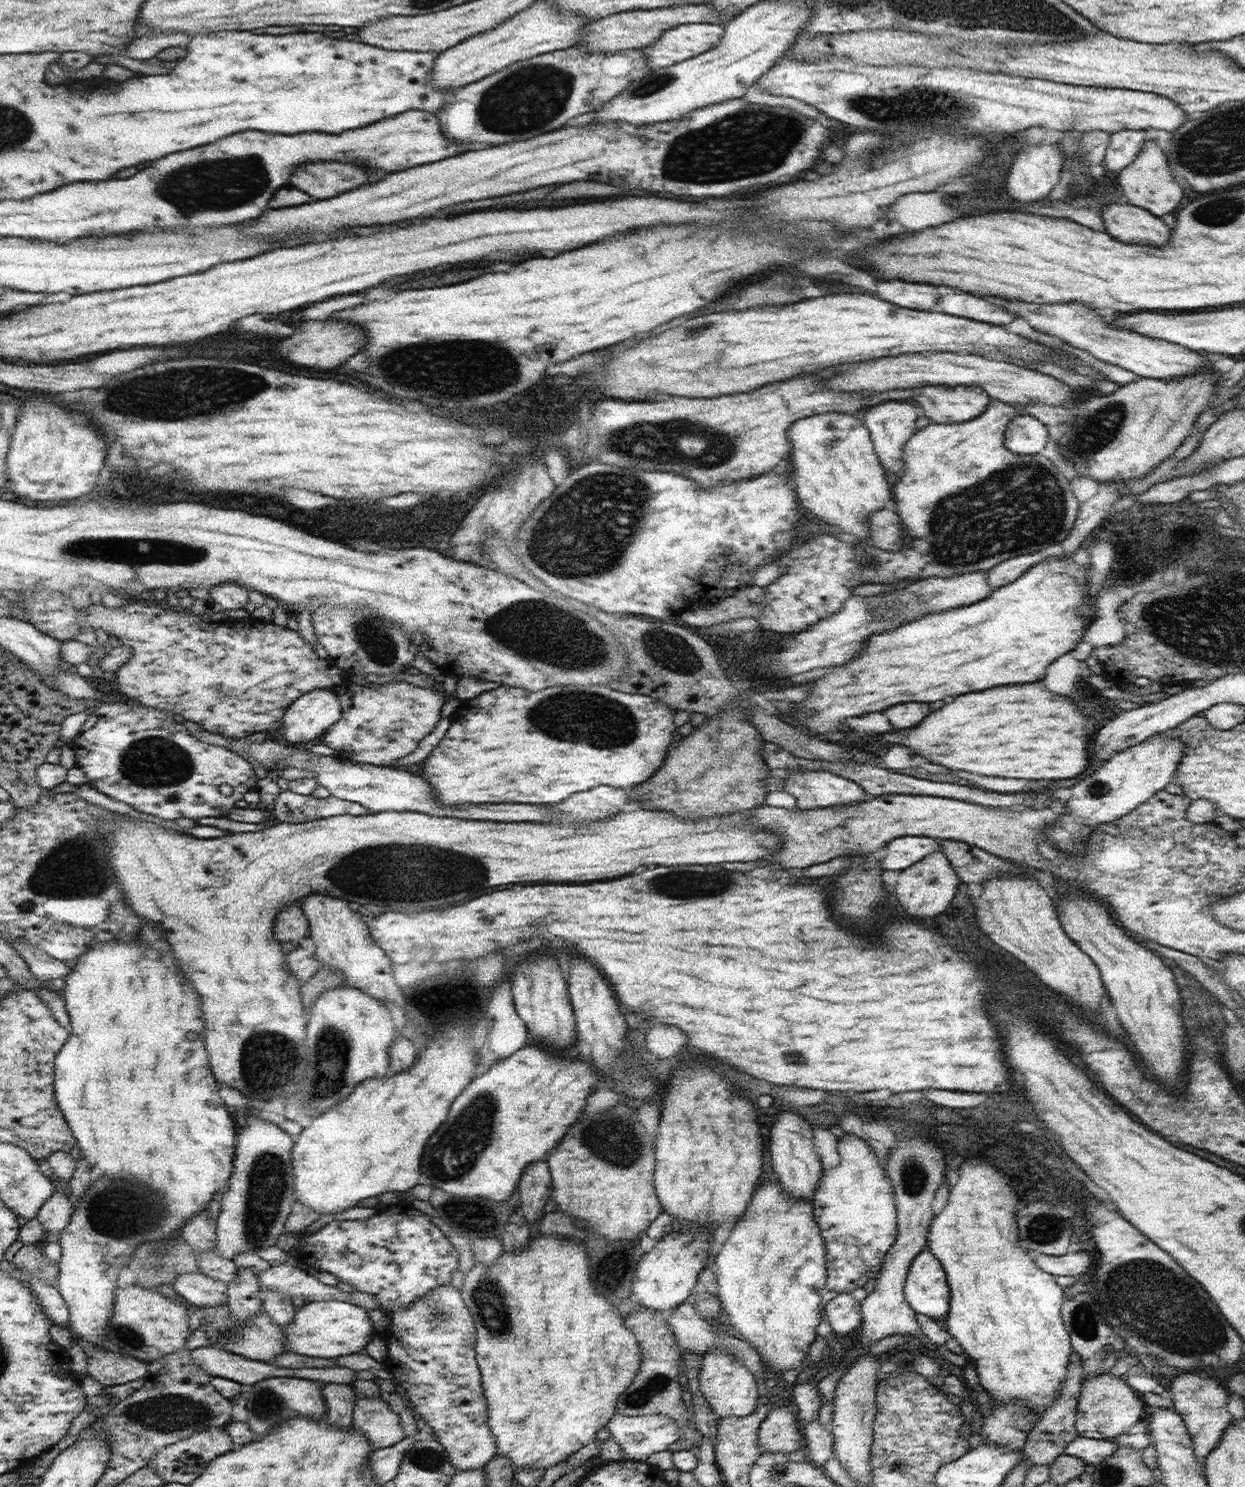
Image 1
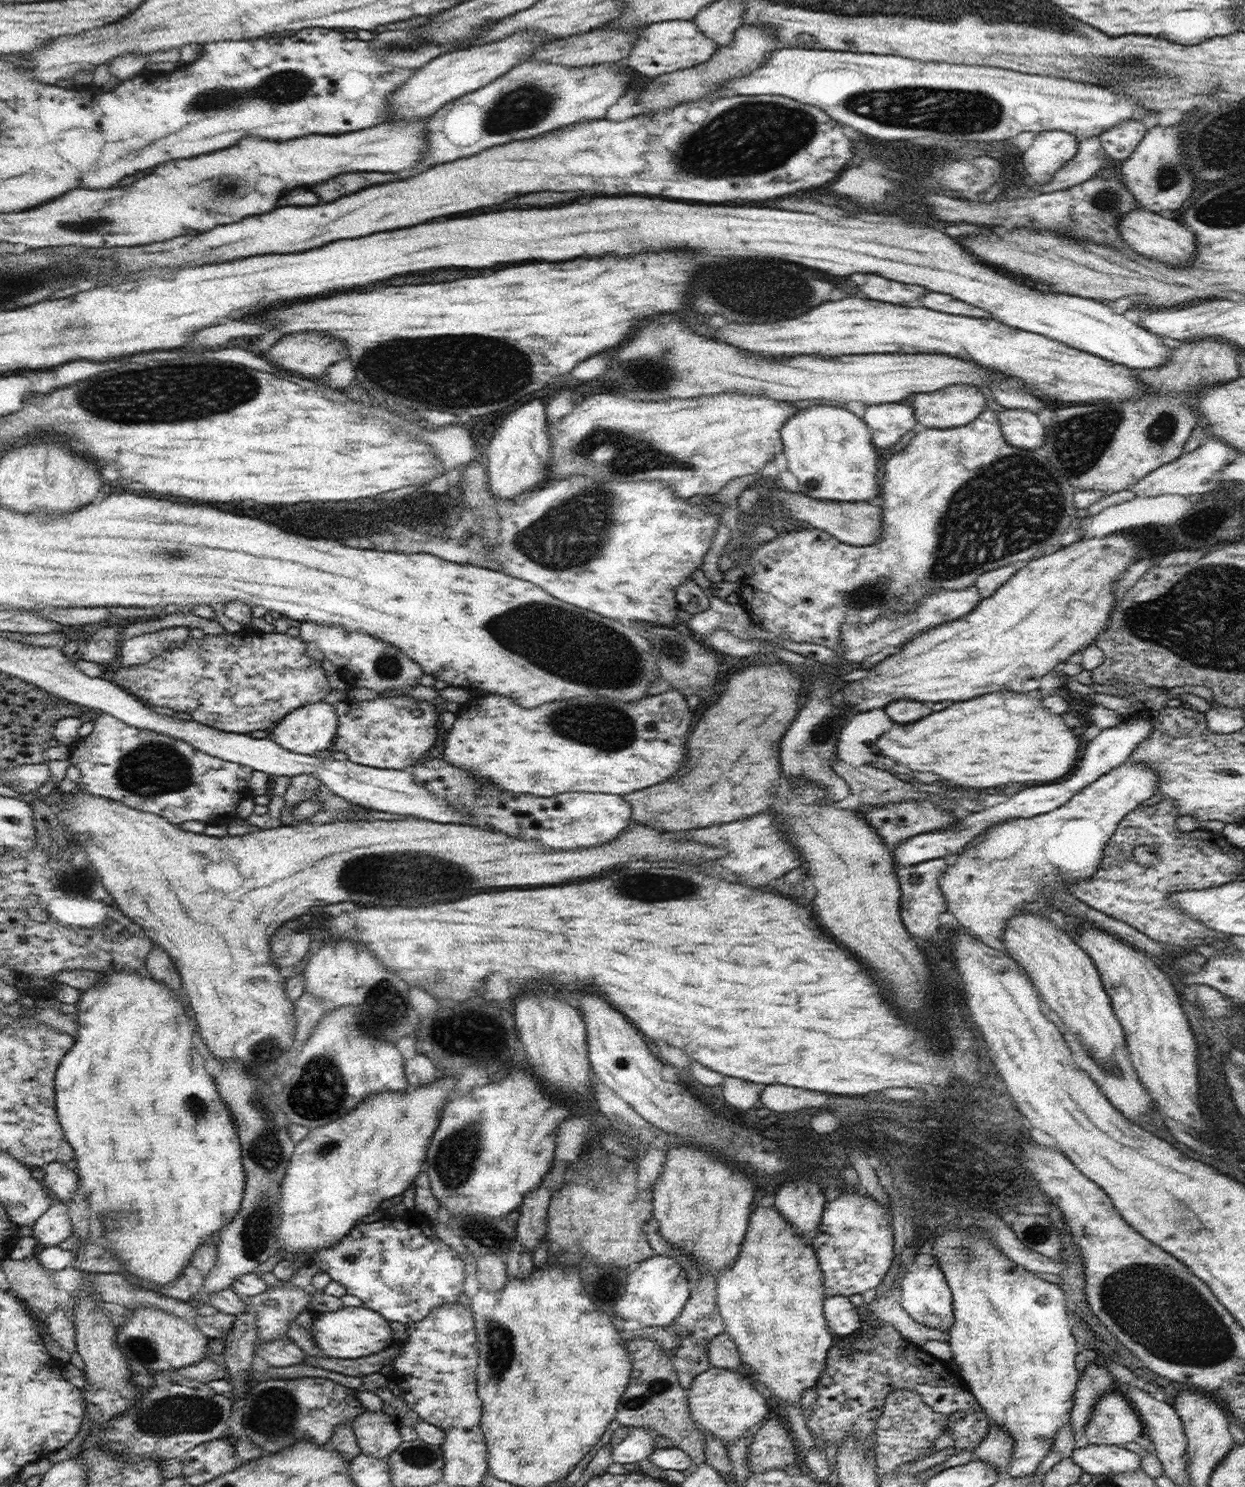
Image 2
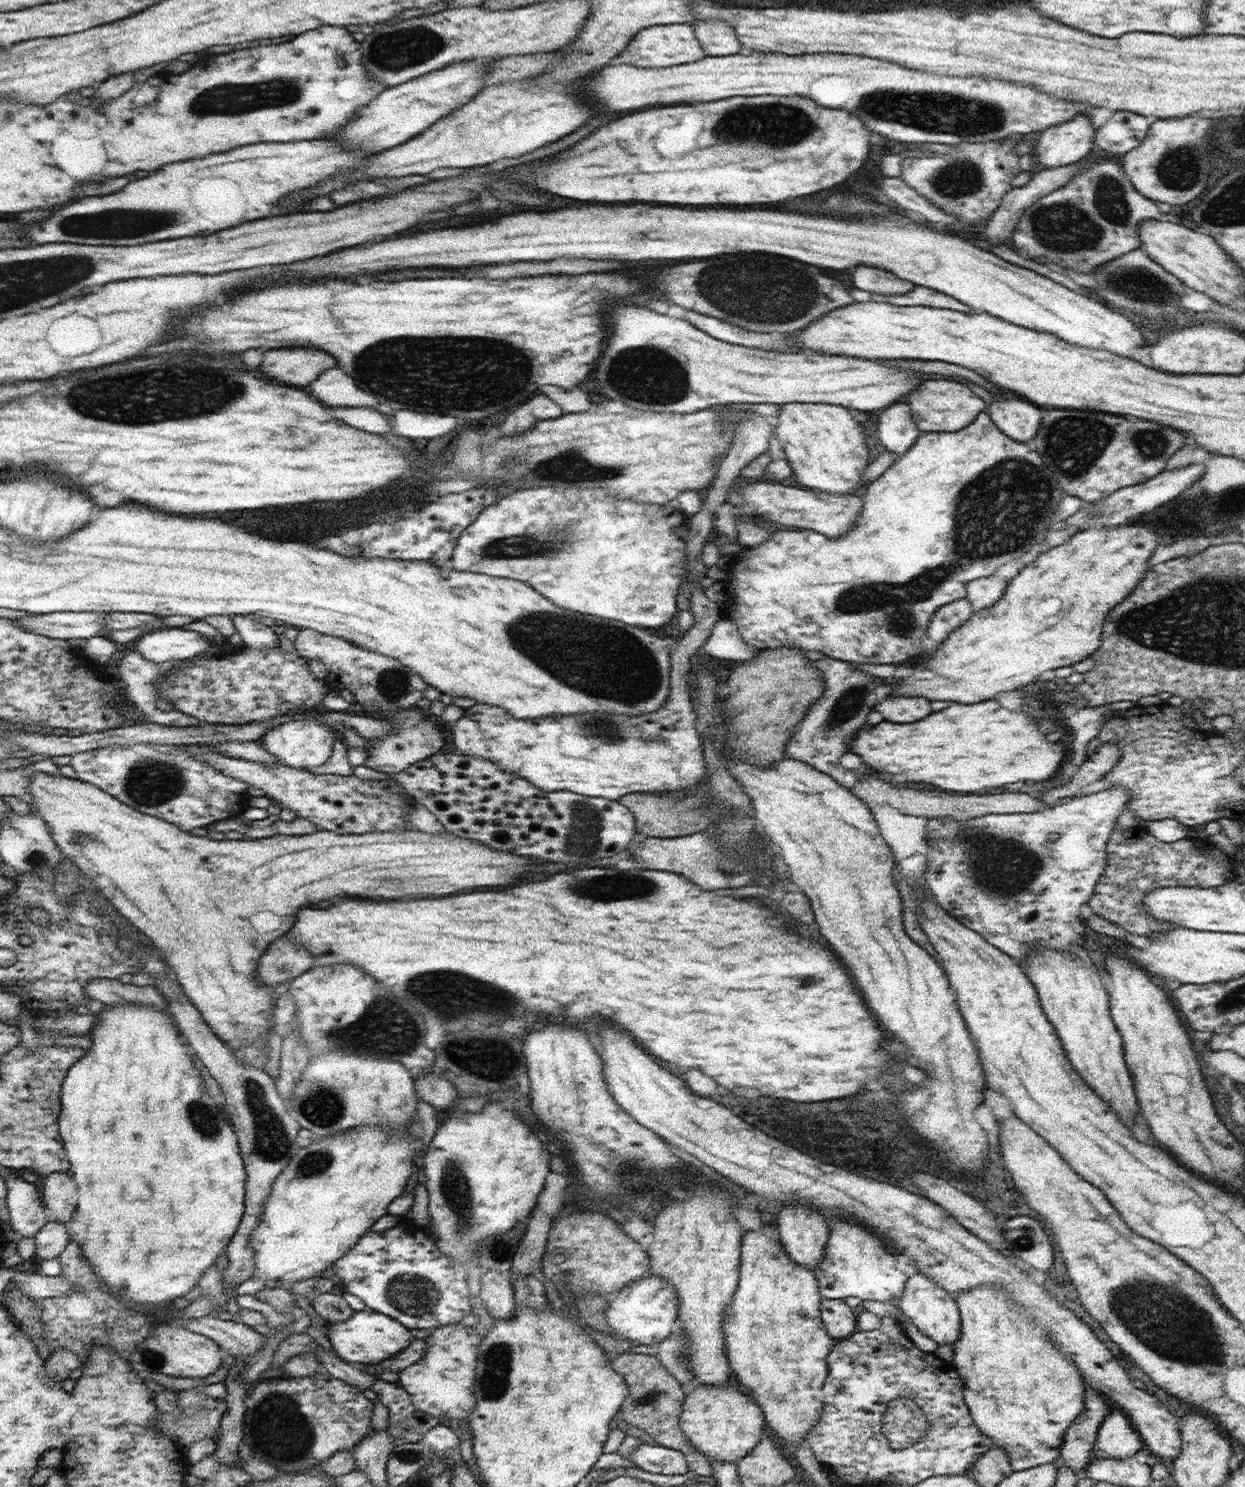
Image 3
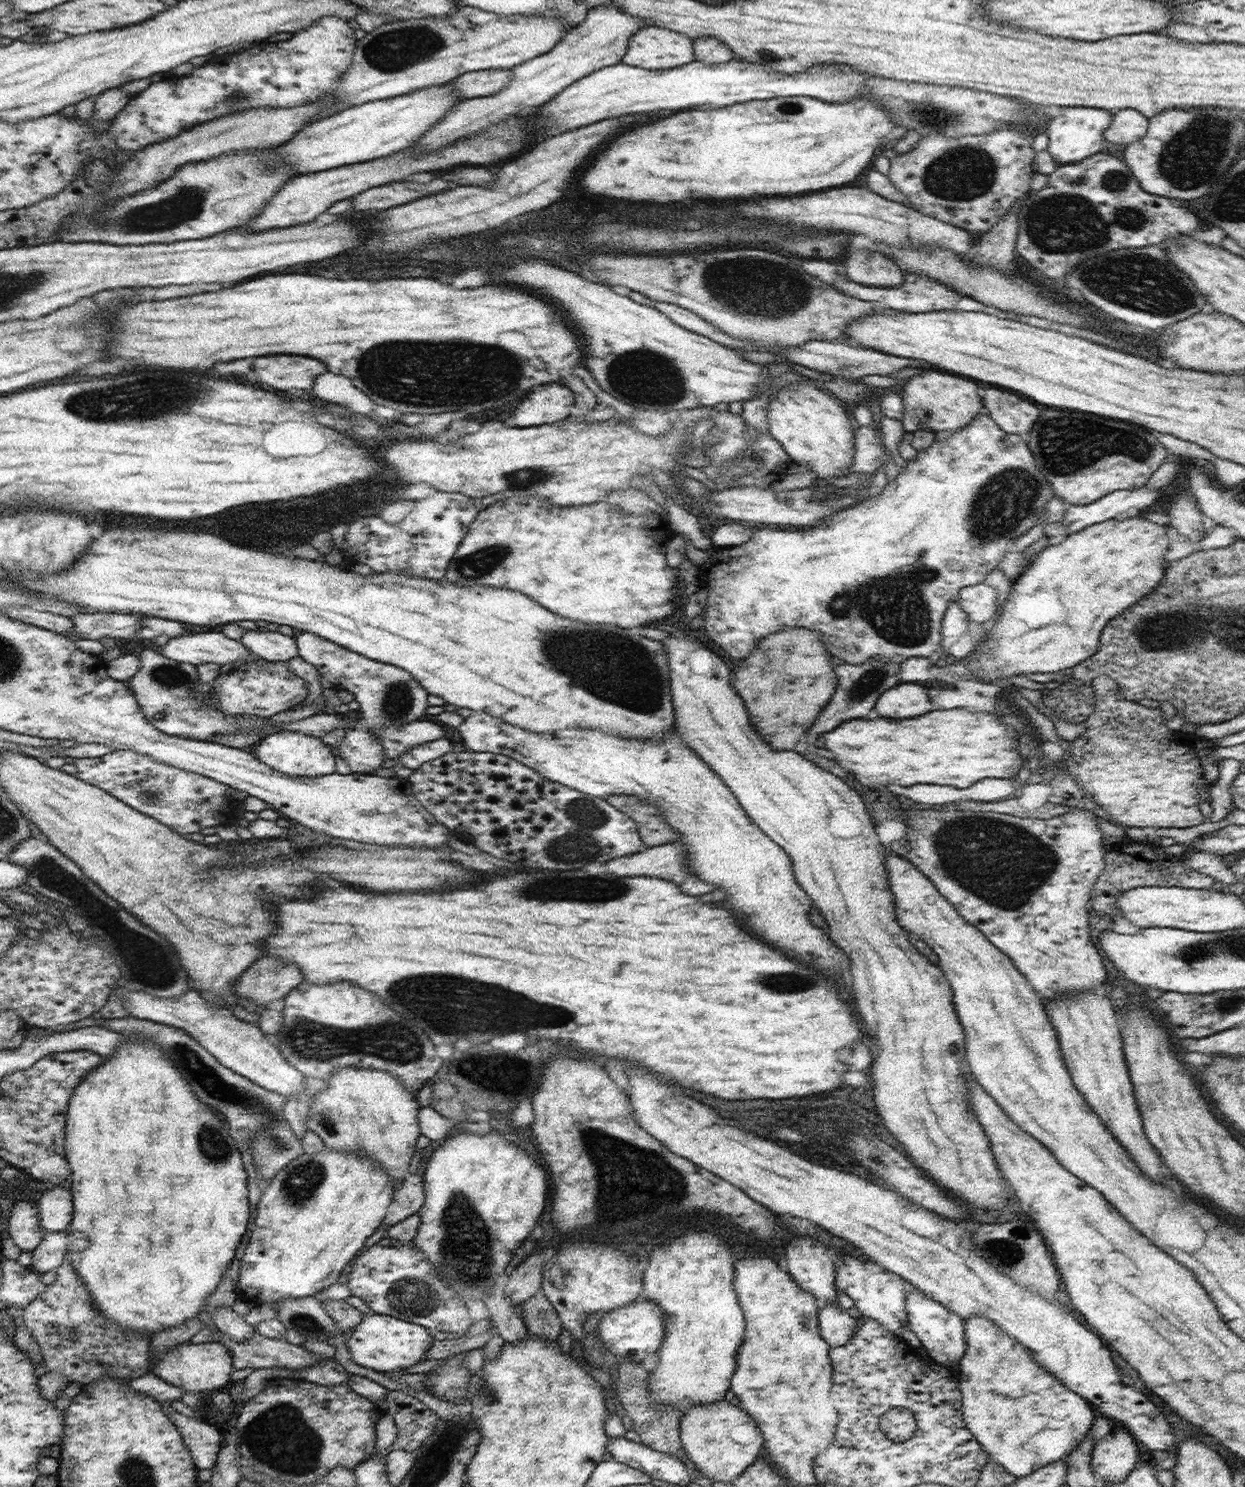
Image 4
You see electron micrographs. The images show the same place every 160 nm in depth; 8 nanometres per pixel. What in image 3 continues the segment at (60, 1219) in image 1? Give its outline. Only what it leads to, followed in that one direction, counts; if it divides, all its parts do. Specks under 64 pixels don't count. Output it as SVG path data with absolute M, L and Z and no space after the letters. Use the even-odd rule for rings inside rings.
M50 1217L47 1223L36 1233L35 1256L38 1256L41 1261L59 1257L70 1239L65 1223Z

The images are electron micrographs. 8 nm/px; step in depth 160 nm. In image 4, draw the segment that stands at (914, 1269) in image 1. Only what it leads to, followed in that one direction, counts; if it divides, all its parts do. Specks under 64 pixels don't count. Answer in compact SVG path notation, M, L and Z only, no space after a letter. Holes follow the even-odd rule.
M917 1289L905 1297L905 1307L909 1318L909 1328L922 1343L922 1351L925 1355L929 1355L934 1362L942 1366L958 1369L960 1359L967 1347L963 1318Z

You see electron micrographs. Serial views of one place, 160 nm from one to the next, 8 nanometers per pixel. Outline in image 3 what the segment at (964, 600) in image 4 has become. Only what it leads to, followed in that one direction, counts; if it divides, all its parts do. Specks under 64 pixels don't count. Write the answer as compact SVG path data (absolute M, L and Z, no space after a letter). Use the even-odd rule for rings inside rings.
M996 576L978 578L968 582L966 597L970 600L974 613L994 606L1007 588L1007 582Z

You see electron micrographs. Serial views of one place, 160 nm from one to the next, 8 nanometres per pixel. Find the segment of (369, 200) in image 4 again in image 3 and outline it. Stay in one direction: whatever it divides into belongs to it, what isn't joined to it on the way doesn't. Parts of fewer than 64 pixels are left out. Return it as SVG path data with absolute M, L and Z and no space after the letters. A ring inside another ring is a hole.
M404 176L402 178L364 178L350 184L344 190L334 190L330 196L332 200L340 204L348 202L358 202L358 200L368 200L374 196L386 196L386 194L398 194L400 190L406 190L410 186L420 186L430 182L428 176Z

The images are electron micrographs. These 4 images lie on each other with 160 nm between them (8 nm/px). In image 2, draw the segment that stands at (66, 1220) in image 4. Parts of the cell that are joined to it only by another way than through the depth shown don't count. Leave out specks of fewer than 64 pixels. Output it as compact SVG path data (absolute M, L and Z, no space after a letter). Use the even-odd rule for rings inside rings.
M49 1162L43 1166L46 1171L43 1184L51 1190L53 1198L68 1203L78 1191L79 1177L71 1164Z

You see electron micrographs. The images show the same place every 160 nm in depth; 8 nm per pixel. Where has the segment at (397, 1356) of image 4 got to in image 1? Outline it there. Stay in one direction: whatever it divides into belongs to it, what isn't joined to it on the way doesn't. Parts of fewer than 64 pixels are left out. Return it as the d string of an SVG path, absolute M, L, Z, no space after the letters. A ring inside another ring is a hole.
M314 1301L297 1310L290 1325L284 1327L286 1351L333 1359L346 1354L360 1353L377 1333L369 1311L360 1305L344 1301Z

